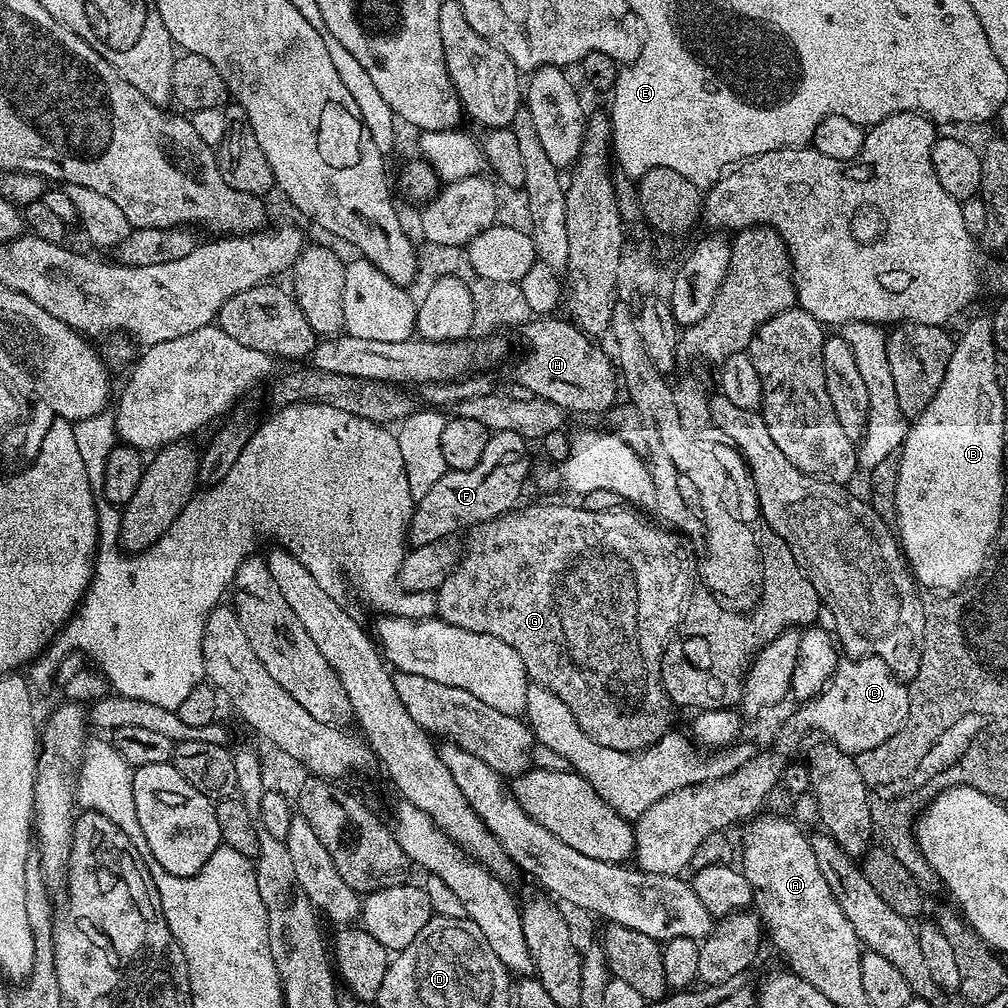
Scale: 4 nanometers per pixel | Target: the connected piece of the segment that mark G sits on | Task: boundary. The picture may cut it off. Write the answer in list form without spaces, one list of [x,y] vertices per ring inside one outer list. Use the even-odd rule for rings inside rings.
[[[532,504],[529,508],[523,508],[494,520],[486,520],[471,529],[468,549],[465,552],[463,549],[452,573],[435,591],[436,616],[450,622],[450,626],[462,626],[462,630],[490,634],[494,638],[502,638],[506,646],[514,646],[514,650],[518,650],[518,658],[522,658],[526,666],[529,681],[541,684],[546,690],[550,690],[550,694],[562,698],[562,702],[566,702],[566,707],[570,709],[570,714],[574,714],[578,726],[582,726],[582,730],[586,730],[586,734],[590,734],[590,738],[594,738],[598,746],[610,746],[610,750],[623,752],[640,752],[656,744],[673,727],[674,705],[660,681],[660,663],[664,657],[664,645],[679,626],[680,619],[692,601],[692,589],[698,580],[693,549],[679,532],[659,523],[656,525],[643,520],[640,517],[643,515],[636,510],[591,512],[583,506],[576,505],[575,508],[572,504]]]

